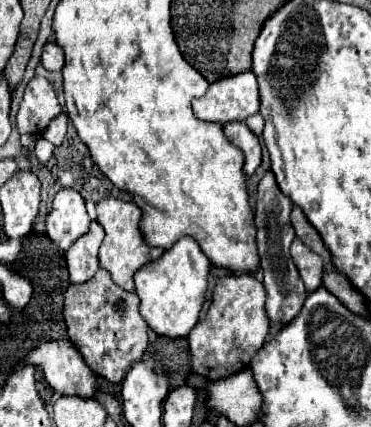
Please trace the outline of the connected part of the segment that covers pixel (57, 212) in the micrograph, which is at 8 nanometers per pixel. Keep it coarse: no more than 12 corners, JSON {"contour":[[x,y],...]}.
{"contour":[[61,189],[47,235],[67,251],[89,229],[85,199]]}

